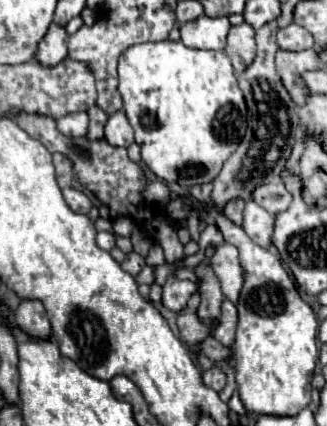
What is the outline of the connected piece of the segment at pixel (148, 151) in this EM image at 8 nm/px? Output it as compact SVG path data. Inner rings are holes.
M171 40L131 46L119 58L119 92L125 100L129 124L135 130L135 142L141 146L143 162L169 184L175 182L189 190L195 184L213 182L221 172L223 162L235 152L245 136L247 108L225 52L195 50L187 48L183 42Z

